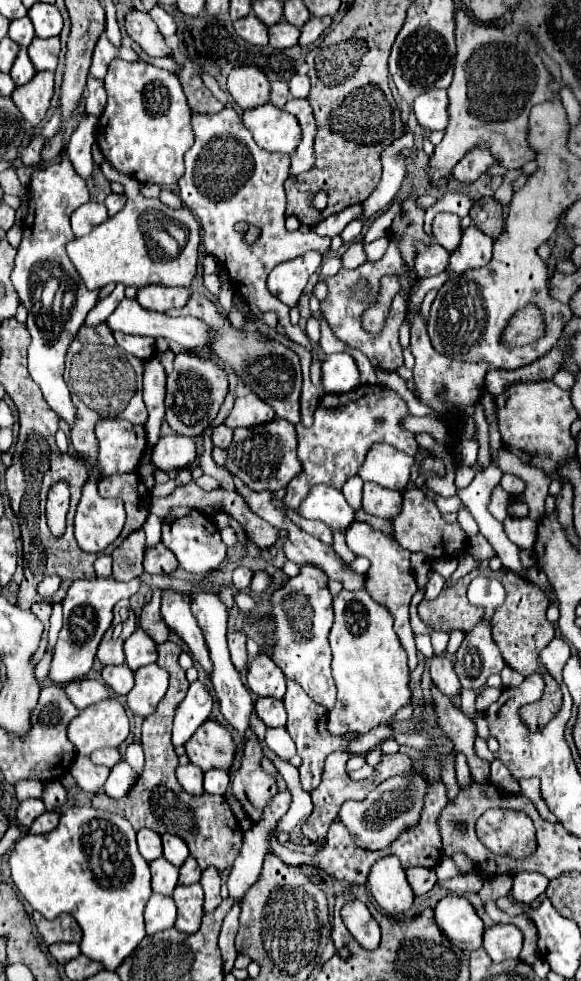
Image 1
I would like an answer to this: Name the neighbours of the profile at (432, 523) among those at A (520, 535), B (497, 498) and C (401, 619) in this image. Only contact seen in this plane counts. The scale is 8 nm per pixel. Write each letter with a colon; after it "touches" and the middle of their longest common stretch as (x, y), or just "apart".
A: apart
B: apart
C: touches (401, 545)

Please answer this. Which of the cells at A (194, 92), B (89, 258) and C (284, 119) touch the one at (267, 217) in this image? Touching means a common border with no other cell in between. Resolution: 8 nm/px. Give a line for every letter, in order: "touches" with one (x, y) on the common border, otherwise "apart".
A: touches (209, 113)
B: touches (196, 219)
C: touches (258, 144)

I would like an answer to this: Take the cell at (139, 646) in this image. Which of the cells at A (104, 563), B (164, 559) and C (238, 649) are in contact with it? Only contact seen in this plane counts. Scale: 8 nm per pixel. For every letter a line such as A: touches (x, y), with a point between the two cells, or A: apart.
A: apart
B: apart
C: apart

